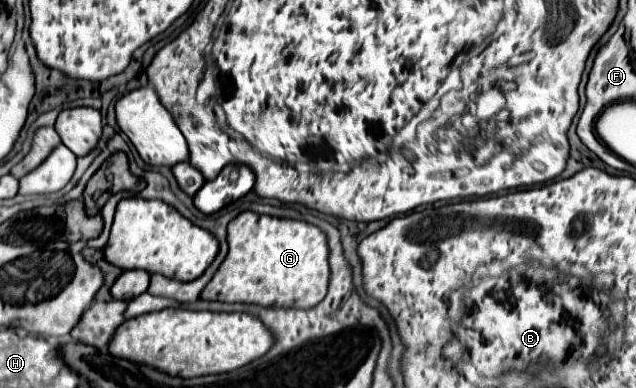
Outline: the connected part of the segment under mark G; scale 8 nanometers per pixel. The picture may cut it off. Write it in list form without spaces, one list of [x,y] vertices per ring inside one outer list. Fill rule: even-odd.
[[[246,211],[228,223],[228,255],[200,293],[200,299],[312,309],[326,297],[328,279],[328,245],[318,227]]]

